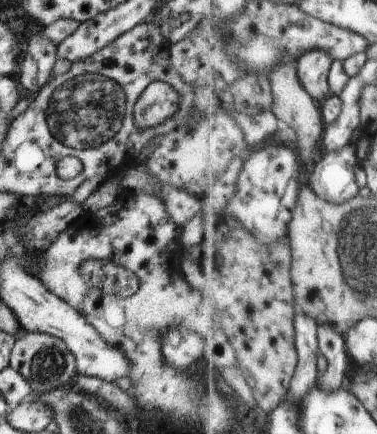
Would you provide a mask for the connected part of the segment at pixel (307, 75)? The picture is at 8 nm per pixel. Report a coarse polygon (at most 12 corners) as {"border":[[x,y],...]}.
{"border":[[317,49],[298,59],[298,76],[320,104],[332,95],[333,62]]}

